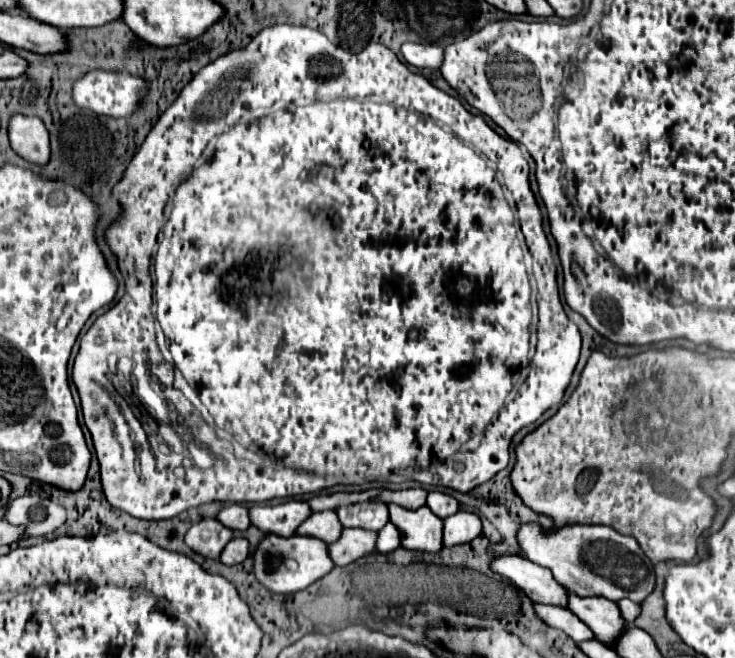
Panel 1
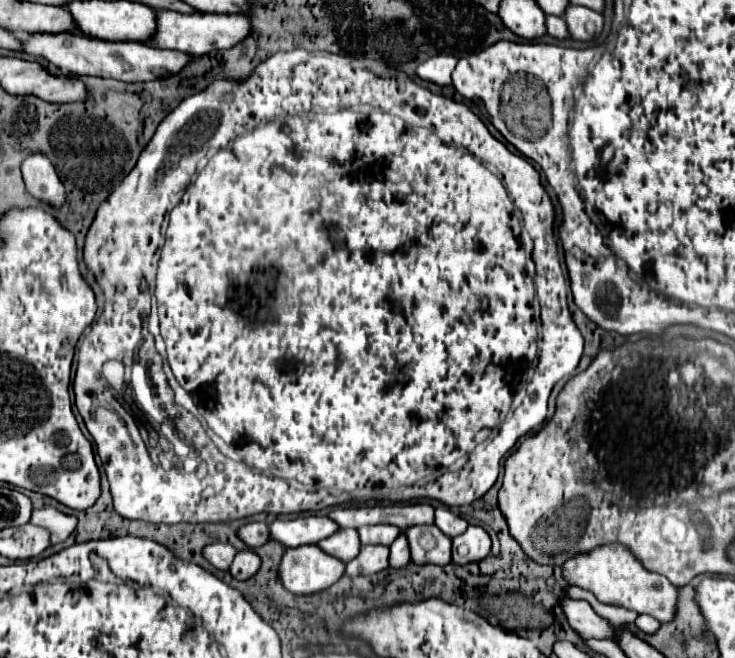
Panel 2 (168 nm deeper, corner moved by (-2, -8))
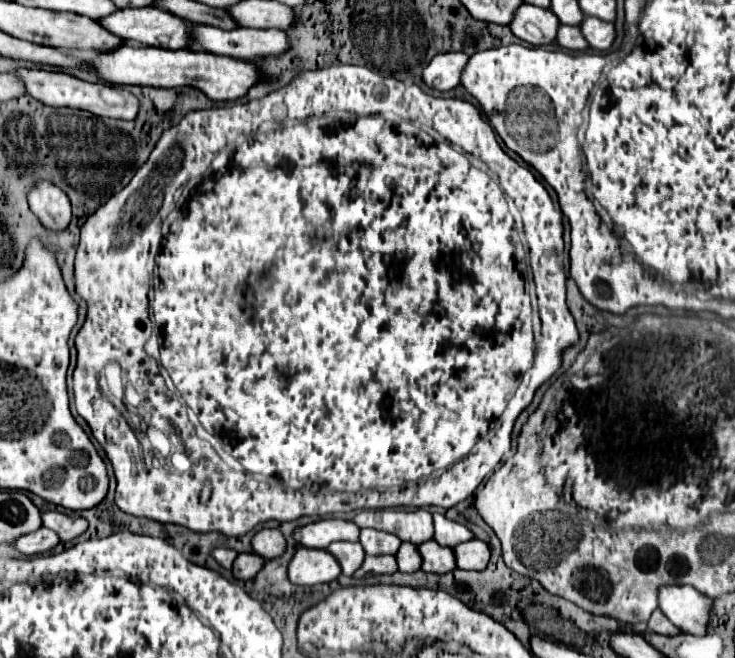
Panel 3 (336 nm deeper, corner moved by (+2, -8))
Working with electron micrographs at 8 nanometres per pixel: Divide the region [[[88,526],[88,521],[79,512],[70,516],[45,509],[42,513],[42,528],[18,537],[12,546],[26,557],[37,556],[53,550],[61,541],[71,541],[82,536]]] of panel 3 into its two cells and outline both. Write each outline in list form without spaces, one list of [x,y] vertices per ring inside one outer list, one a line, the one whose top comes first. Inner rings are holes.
[[[45,509],[42,513],[42,527],[57,532],[58,538],[62,542],[82,536],[87,531],[88,526],[88,521],[79,512],[70,516],[62,512]]]
[[[42,527],[26,536],[18,537],[12,546],[24,556],[32,557],[53,550],[60,542],[57,532]]]

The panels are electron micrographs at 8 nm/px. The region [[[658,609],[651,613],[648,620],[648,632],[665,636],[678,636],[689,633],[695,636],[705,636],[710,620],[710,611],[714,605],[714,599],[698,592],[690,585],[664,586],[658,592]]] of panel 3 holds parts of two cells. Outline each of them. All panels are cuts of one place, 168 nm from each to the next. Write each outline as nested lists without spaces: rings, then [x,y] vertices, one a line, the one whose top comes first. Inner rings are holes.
[[[690,585],[664,586],[658,592],[658,609],[667,616],[669,620],[681,628],[682,633],[689,633],[695,636],[705,636],[710,620],[710,611],[714,605],[714,599],[698,592]]]
[[[655,609],[648,620],[648,632],[665,636],[678,636],[682,634],[681,628],[675,626],[660,609]]]

